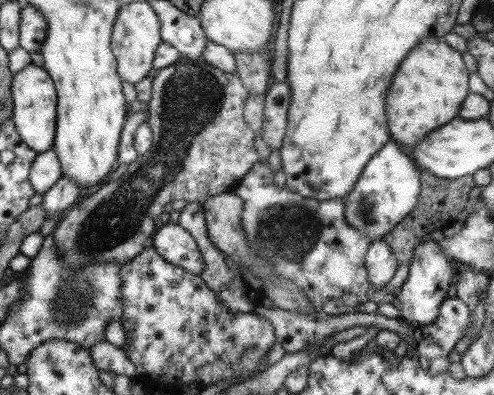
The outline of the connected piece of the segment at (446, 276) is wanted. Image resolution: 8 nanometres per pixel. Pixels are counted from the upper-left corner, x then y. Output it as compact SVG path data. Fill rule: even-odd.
M421 240L414 247L414 255L410 260L410 268L407 279L404 281L398 291L395 292L399 303L409 303L409 310L401 309L399 319L407 321L407 324L413 327L423 327L431 325L439 315L441 305L447 298L447 289L453 281L453 271L450 260L445 257L438 241Z

